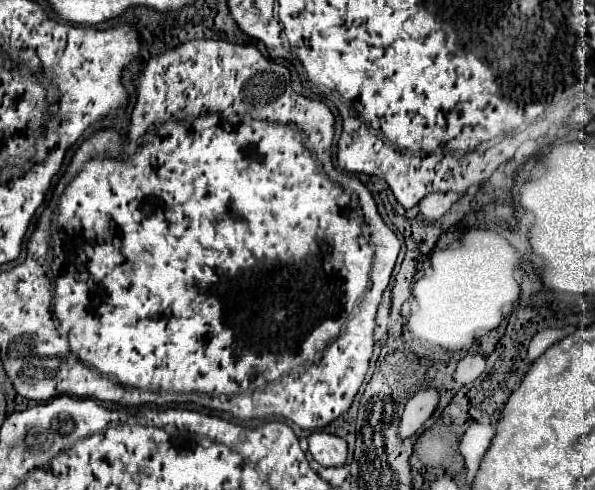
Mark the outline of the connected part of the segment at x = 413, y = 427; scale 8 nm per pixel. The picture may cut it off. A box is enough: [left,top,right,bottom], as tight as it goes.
[398,388,440,438]

